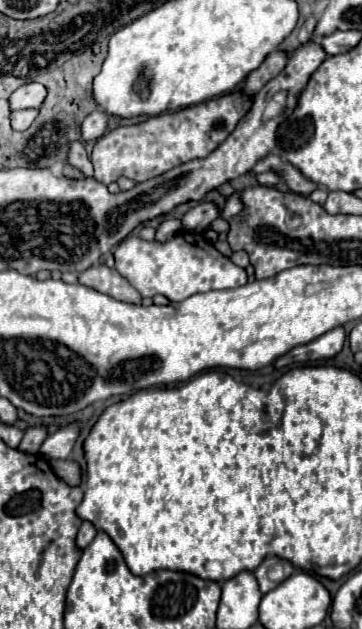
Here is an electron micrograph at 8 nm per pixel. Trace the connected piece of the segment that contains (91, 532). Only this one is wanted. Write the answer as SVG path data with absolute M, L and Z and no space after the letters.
M83 522L81 524L81 528L79 528L79 534L77 534L77 546L79 548L85 548L93 538L95 538L95 534L97 534L97 528L91 524L91 522Z

